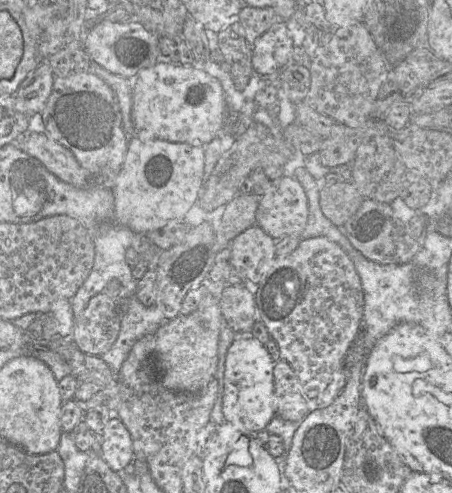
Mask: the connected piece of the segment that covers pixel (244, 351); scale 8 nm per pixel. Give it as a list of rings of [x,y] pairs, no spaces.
[[[236,333],[236,339],[229,347],[224,373],[222,412],[224,420],[242,431],[257,433],[265,430],[268,423],[276,415],[274,395],[274,366],[275,362],[267,351],[266,345],[261,343],[251,333]]]

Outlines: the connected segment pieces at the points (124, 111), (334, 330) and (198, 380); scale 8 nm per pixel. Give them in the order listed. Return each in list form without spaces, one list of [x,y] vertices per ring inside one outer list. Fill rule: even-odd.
[[[91,62],[90,71],[105,81],[115,93],[121,114],[123,129],[128,142],[136,136],[136,129],[132,118],[132,81],[116,74],[113,74],[95,62]]]
[[[324,236],[302,238],[298,247],[292,253],[286,256],[277,256],[275,258],[273,266],[263,280],[258,284],[255,298],[258,307],[259,319],[266,325],[271,338],[277,342],[280,349],[281,359],[286,360],[293,368],[302,386],[304,395],[308,399],[314,400],[331,381],[335,371],[338,369],[346,353],[353,344],[363,322],[364,294],[360,278],[355,270],[353,262],[343,248],[329,238]]]
[[[208,291],[194,312],[166,320],[157,328],[154,333],[154,358],[160,373],[159,379],[164,387],[176,392],[196,394],[204,390],[216,377],[223,321],[225,322],[220,302]]]

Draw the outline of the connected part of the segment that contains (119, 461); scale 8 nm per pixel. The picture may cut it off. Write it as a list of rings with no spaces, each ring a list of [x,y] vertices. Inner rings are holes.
[[[112,414],[102,435],[102,458],[113,471],[122,471],[134,457],[133,441],[128,429],[116,414]]]

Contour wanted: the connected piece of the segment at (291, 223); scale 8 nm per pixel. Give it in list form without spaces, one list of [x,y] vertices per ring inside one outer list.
[[[283,175],[260,197],[256,224],[272,238],[301,236],[308,220],[308,198],[294,176]]]

